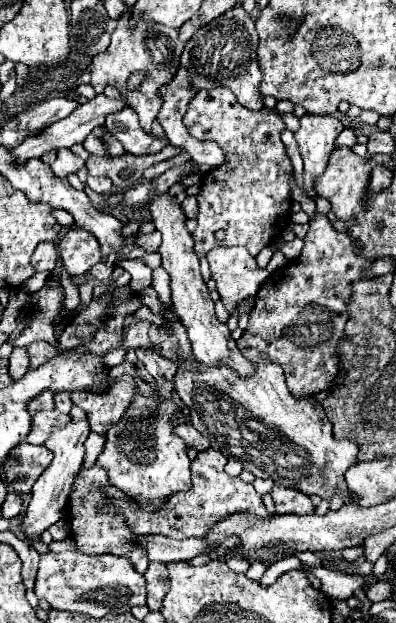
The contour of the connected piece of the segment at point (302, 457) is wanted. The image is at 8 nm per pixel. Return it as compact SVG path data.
M180 352L176 364L176 392L190 410L192 426L210 440L210 448L242 462L244 470L256 478L272 478L276 484L298 488L304 494L318 494L326 500L334 494L342 494L348 502L352 500L344 472L356 464L358 444L352 440L332 440L332 424L324 416L322 402L316 396L296 400L284 384L282 368L268 360L264 352L254 362L252 376L236 376L226 364L208 368L198 360L184 360Z

